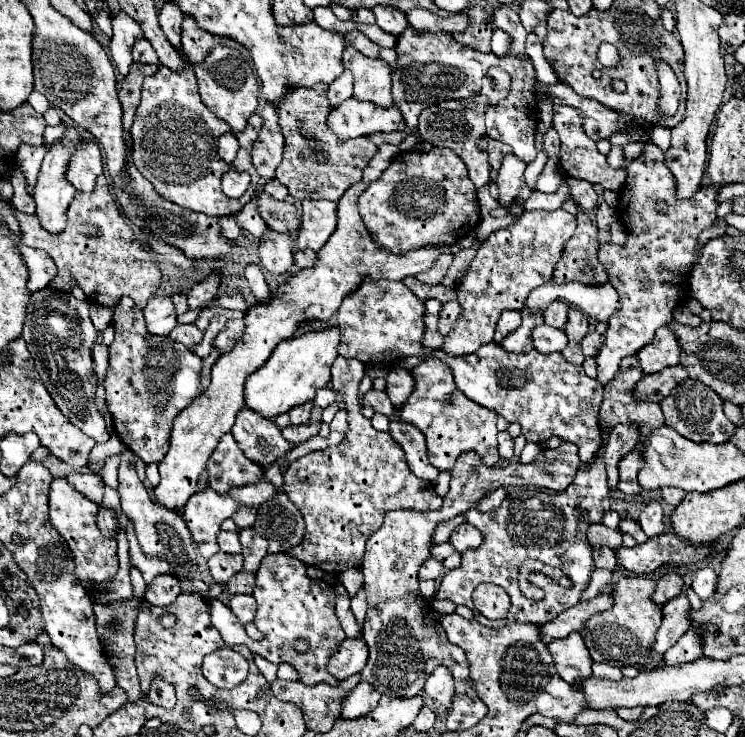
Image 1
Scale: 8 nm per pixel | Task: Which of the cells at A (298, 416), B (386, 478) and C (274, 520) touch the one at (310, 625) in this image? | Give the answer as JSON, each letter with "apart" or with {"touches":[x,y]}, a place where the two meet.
{"A":"apart","B":{"touches":[296,558]},"C":{"touches":[277,552]}}

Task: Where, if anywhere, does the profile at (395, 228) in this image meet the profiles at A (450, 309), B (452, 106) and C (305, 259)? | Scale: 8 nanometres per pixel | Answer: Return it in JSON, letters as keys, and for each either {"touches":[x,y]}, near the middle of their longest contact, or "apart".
{"A":"apart","B":{"touches":[462,161]},"C":"apart"}

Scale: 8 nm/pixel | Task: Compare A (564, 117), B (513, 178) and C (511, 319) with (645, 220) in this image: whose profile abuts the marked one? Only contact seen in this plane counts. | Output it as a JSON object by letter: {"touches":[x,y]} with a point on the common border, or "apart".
{"A":{"touches":[624,180]},"B":"apart","C":"apart"}

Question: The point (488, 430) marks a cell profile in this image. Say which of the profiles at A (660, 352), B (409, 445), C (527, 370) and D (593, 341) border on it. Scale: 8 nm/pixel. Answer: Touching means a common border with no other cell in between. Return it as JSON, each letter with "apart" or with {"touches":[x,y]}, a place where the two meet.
{"A":"apart","B":{"touches":[425,444]},"C":{"touches":[461,391]},"D":"apart"}

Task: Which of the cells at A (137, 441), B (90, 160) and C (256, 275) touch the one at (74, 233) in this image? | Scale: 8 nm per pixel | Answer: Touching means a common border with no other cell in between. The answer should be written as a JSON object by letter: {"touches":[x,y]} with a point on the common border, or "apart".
{"A":{"touches":[132,301]},"B":{"touches":[93,188]},"C":"apart"}

